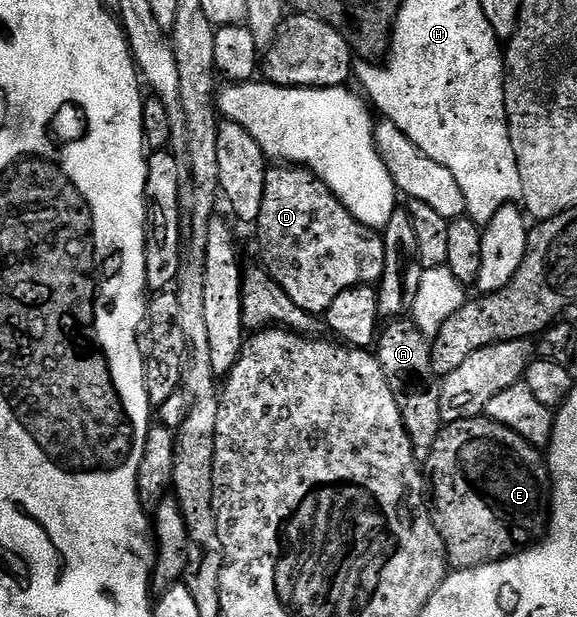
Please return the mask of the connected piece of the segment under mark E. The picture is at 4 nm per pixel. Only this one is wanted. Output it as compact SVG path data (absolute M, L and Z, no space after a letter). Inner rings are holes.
M476 418L446 425L431 448L425 468L429 473L429 496L435 499L431 517L445 542L447 563L452 569L476 568L502 560L520 546L530 545L546 529L551 474L544 453L503 424Z

